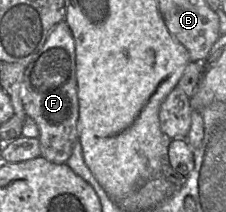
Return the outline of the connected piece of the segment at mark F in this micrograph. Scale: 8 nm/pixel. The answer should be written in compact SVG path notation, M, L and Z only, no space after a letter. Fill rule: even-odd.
M65 19L48 34L41 49L26 65L21 86L21 100L26 116L31 117L39 129L40 156L55 164L64 164L69 159L73 145L78 141L79 104L76 80L75 41Z

